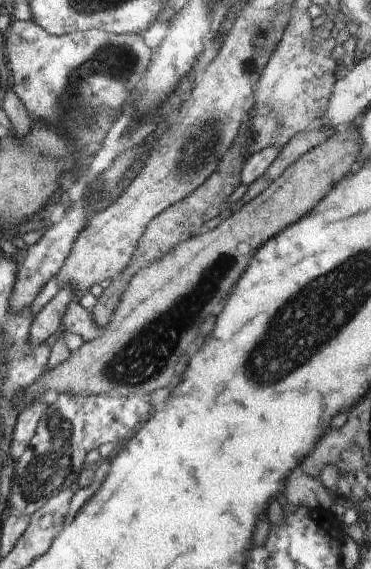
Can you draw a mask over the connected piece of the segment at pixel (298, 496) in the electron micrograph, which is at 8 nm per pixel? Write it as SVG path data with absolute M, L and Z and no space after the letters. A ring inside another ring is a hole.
M298 464L286 479L282 500L292 506L310 509L322 506L328 510L335 502L335 497L329 493L319 478L304 473Z

